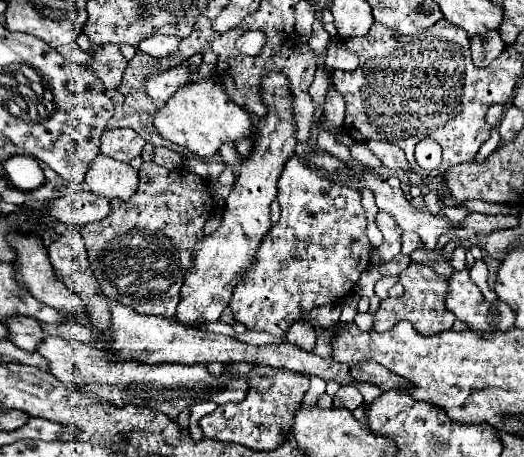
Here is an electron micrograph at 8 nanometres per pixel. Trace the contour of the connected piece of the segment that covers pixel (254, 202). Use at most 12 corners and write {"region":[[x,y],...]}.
{"region":[[287,78],[241,162],[221,228],[195,244],[175,320],[219,320],[271,230],[297,144]]}

